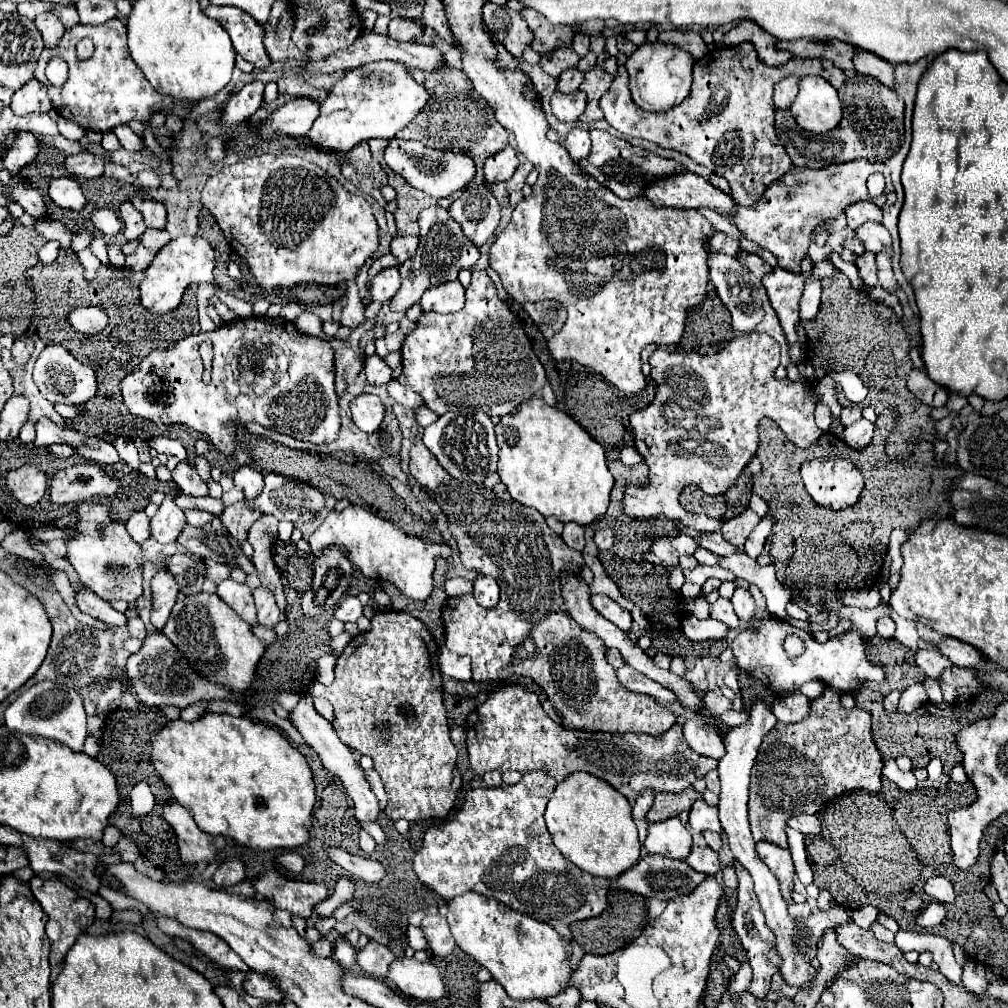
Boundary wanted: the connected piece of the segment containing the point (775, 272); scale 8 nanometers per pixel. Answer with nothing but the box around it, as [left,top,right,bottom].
[763,268,803,362]

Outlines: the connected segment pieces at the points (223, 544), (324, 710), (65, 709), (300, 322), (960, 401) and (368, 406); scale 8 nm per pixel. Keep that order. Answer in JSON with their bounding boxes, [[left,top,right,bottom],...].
[[177,516,255,576],[313,698,333,722],[5,680,87,752],[293,313,330,340],[947,390,967,412],[351,394,385,434]]

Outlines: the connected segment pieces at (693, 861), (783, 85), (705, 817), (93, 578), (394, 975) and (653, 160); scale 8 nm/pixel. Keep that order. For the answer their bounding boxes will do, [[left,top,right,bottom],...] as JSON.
[[685,846,719,874],[773,76,799,110],[689,800,723,832],[65,502,143,604],[389,958,445,1000],[579,130,687,198]]

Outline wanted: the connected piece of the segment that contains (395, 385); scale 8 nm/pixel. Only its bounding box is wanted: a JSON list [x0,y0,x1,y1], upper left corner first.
[387,380,425,410]

